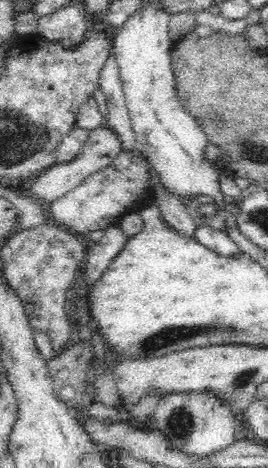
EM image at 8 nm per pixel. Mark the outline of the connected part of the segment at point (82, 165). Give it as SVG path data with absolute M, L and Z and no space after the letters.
M106 125L96 128L89 133L85 146L76 159L61 164L55 163L33 177L34 181L29 193L33 193L32 197L39 199L45 205L57 201L79 183L83 183L92 173L107 168L121 153L121 140L113 133L113 130Z

